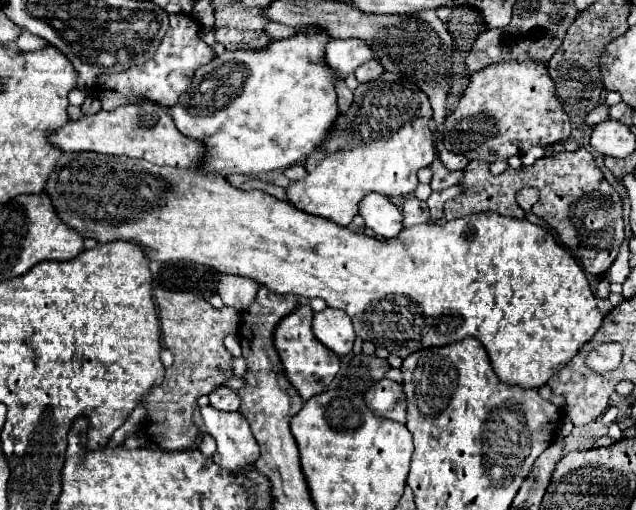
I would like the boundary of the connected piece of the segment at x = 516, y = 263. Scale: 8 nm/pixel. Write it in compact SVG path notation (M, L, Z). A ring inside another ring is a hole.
M62 153L58 157L58 165L54 167L54 173L50 173L44 191L48 193L56 213L60 215L60 219L64 221L66 227L74 229L76 233L80 233L82 237L94 237L98 243L110 243L110 241L130 241L142 249L154 251L154 253L146 253L146 257L150 261L190 261L190 263L198 263L198 265L206 265L210 269L216 269L220 273L228 273L228 275L242 275L242 277L250 277L256 283L268 287L274 293L292 293L304 299L310 297L320 297L328 303L328 307L334 309L342 309L350 315L352 323L354 323L354 331L358 337L362 337L364 341L372 341L384 349L388 349L390 353L398 355L398 357L408 357L414 351L420 349L428 349L428 347L444 347L444 345L452 345L462 341L464 337L476 337L492 363L492 369L496 371L496 375L506 381L508 385L518 385L518 387L532 387L538 389L542 385L546 385L546 381L558 373L558 369L562 369L580 349L584 343L588 343L594 333L600 329L604 315L598 311L596 299L590 291L586 273L582 271L582 267L570 257L570 253L560 247L554 237L550 235L548 229L530 223L528 219L514 219L514 217L504 217L498 213L478 213L478 215L470 215L470 217L462 217L462 219L454 219L454 221L446 221L446 223L424 223L424 225L414 225L410 229L404 229L400 233L400 237L396 239L374 239L368 237L364 233L356 233L350 231L348 227L342 227L330 219L320 219L316 215L308 215L300 209L296 209L294 205L290 205L288 201L280 201L264 191L242 191L232 187L226 177L222 175L204 175L204 173L196 173L192 169L174 169L174 167L158 167L152 165L148 161L138 161L138 159L126 159L126 157L106 157L106 155L98 155L98 153Z

